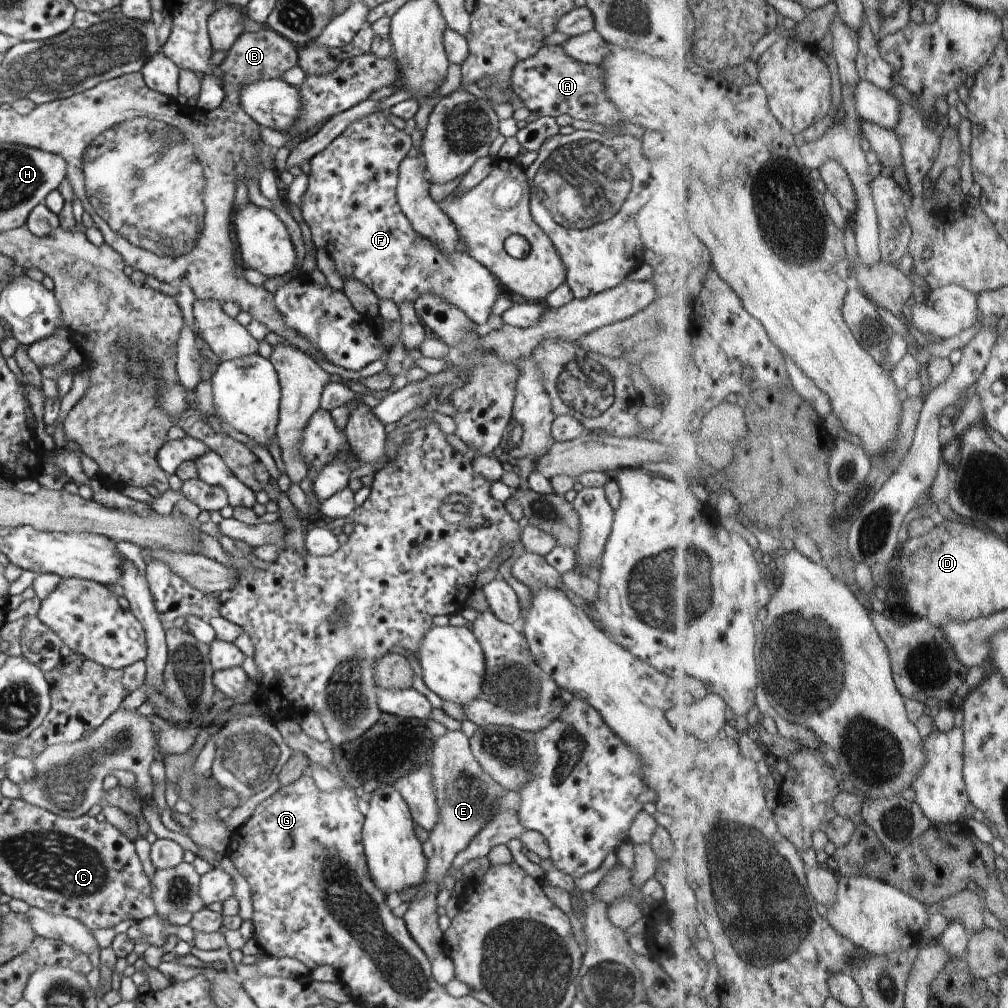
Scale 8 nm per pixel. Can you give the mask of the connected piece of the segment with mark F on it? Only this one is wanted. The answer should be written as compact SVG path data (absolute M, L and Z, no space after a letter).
M378 111L362 120L356 120L352 122L350 127L346 128L336 140L330 145L327 145L322 152L316 154L310 160L310 173L308 174L308 188L304 192L304 196L300 198L302 204L300 204L300 210L302 211L302 219L308 225L311 231L311 240L315 250L323 249L334 262L335 269L342 277L344 281L353 278L357 279L366 287L370 288L377 296L378 300L389 299L396 305L402 304L402 302L416 302L422 294L436 294L440 298L444 298L448 304L456 306L458 310L462 310L476 326L482 326L488 322L488 317L492 313L494 308L494 302L505 292L505 290L499 285L499 282L495 277L484 267L479 264L474 258L471 258L467 253L454 252L450 256L446 256L442 250L438 250L430 240L422 238L416 234L416 230L412 228L408 218L404 216L400 206L396 199L396 188L398 183L399 167L402 160L408 155L412 147L412 140L407 130L398 130L394 127L394 124L387 118L386 112Z

